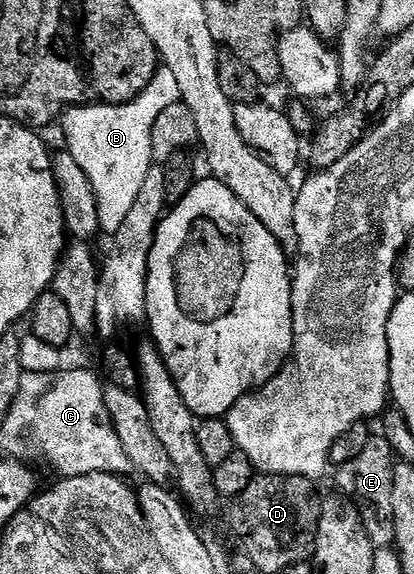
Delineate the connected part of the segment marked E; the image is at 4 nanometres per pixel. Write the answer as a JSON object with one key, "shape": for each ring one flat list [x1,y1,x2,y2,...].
{"shape":[[373,435,366,448,350,463,339,466,336,485,341,494,355,503,360,518,377,549,387,549,395,542,394,535,394,467,398,463,390,443,383,435]]}

